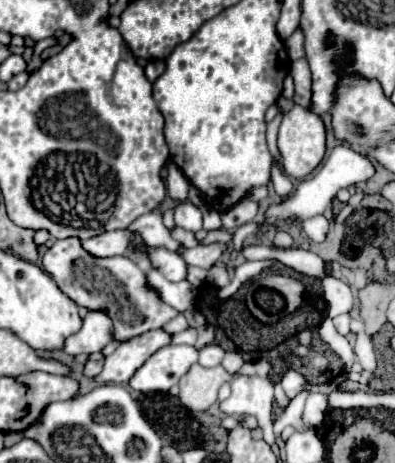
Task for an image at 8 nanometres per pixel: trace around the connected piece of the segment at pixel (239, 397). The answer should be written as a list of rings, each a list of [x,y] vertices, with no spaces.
[[[239,375],[231,383],[231,397],[221,403],[225,415],[253,415],[265,435],[269,445],[275,445],[273,421],[271,421],[271,403],[273,403],[273,383],[267,377],[259,375]]]

